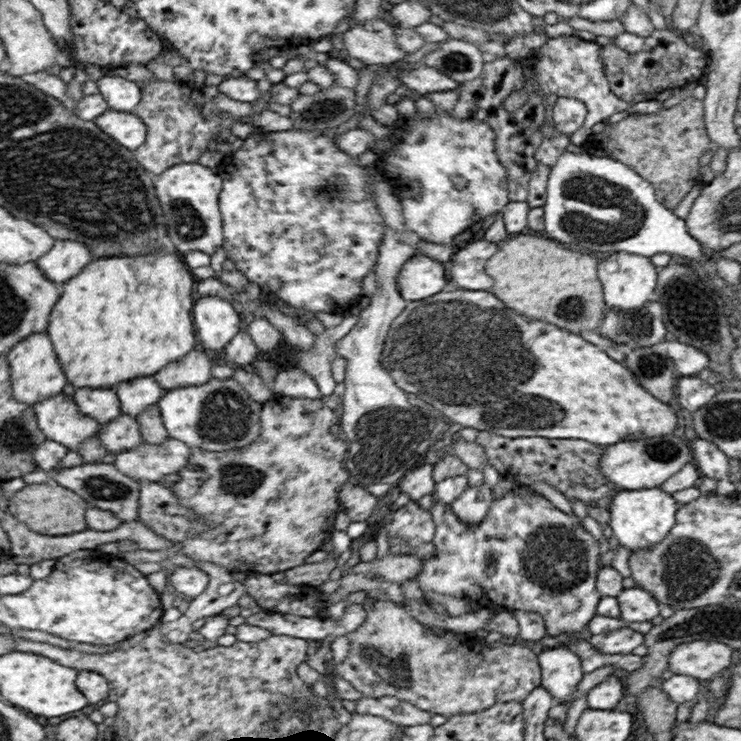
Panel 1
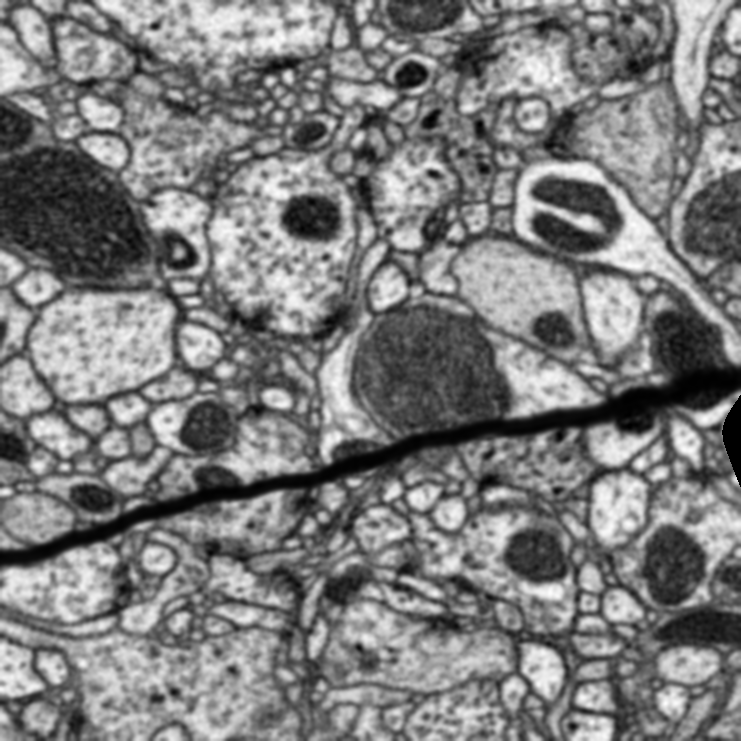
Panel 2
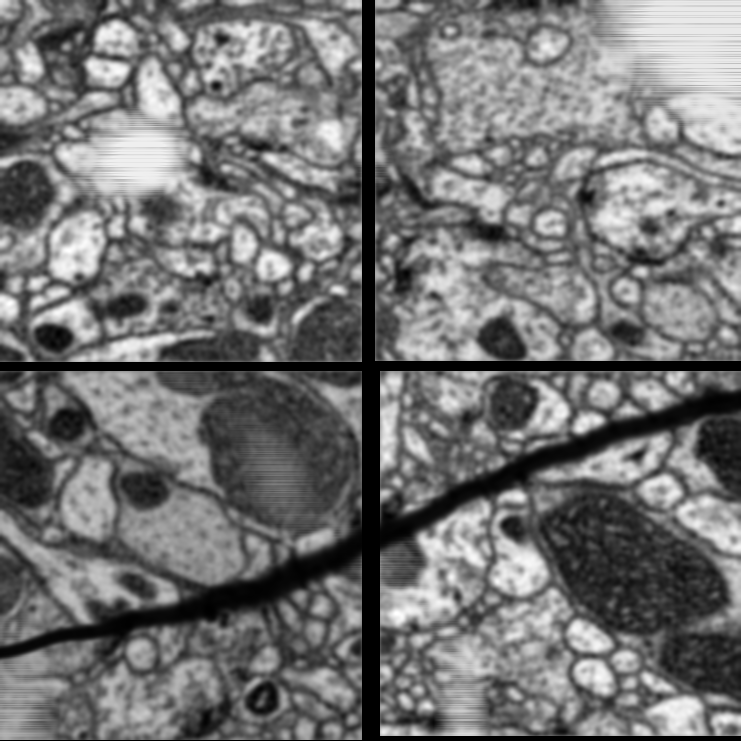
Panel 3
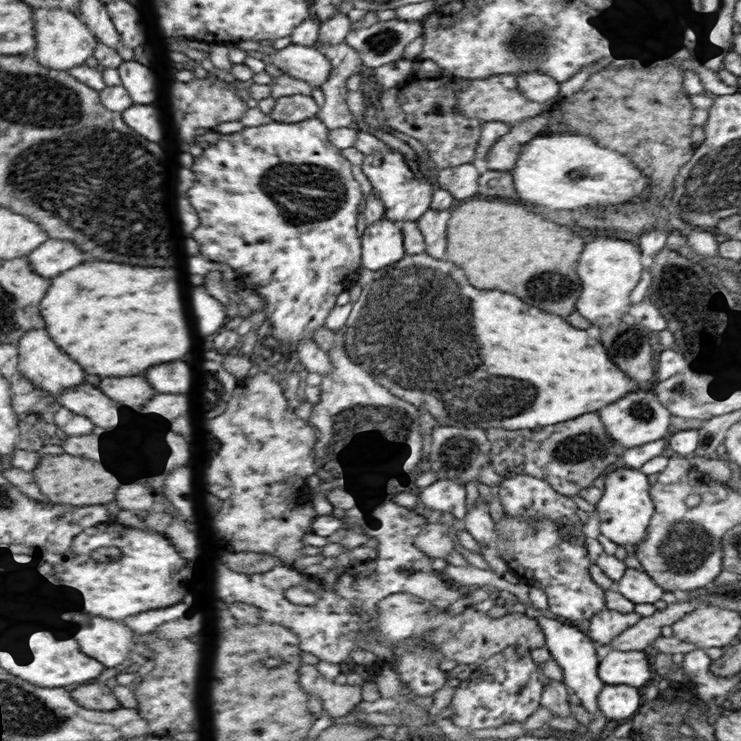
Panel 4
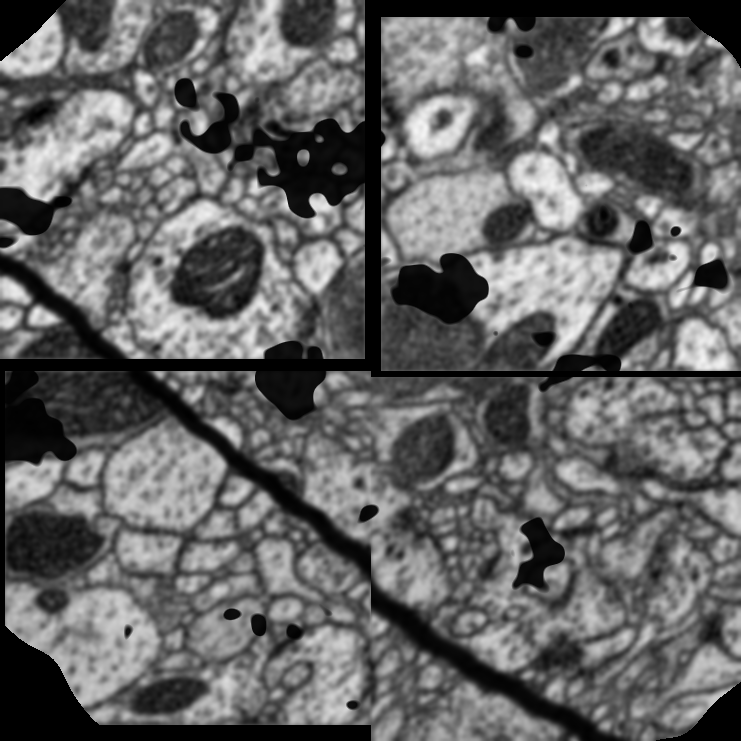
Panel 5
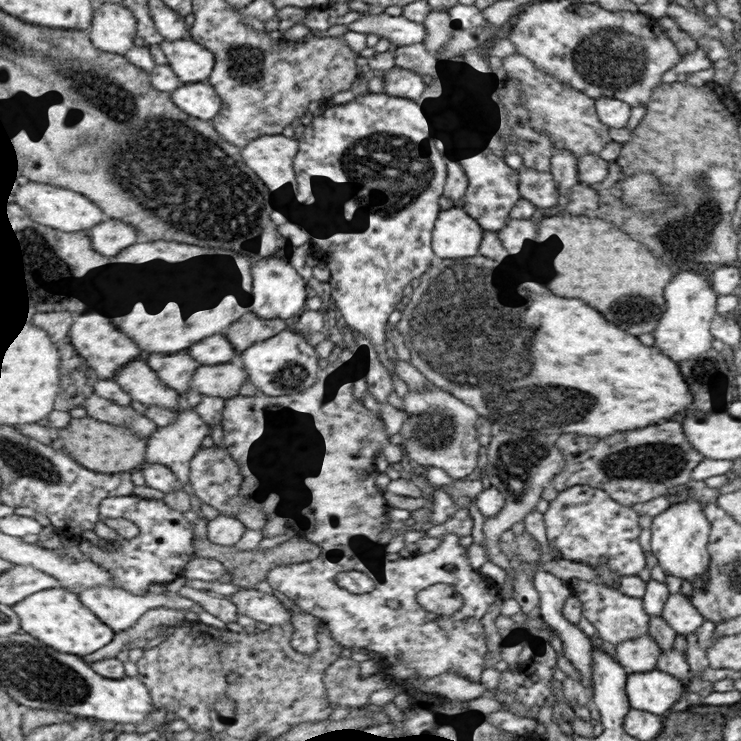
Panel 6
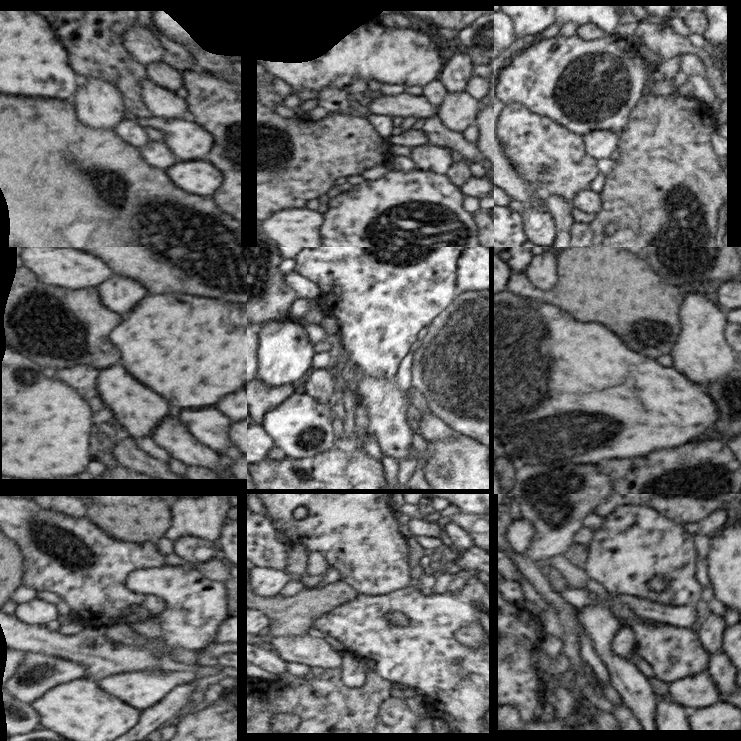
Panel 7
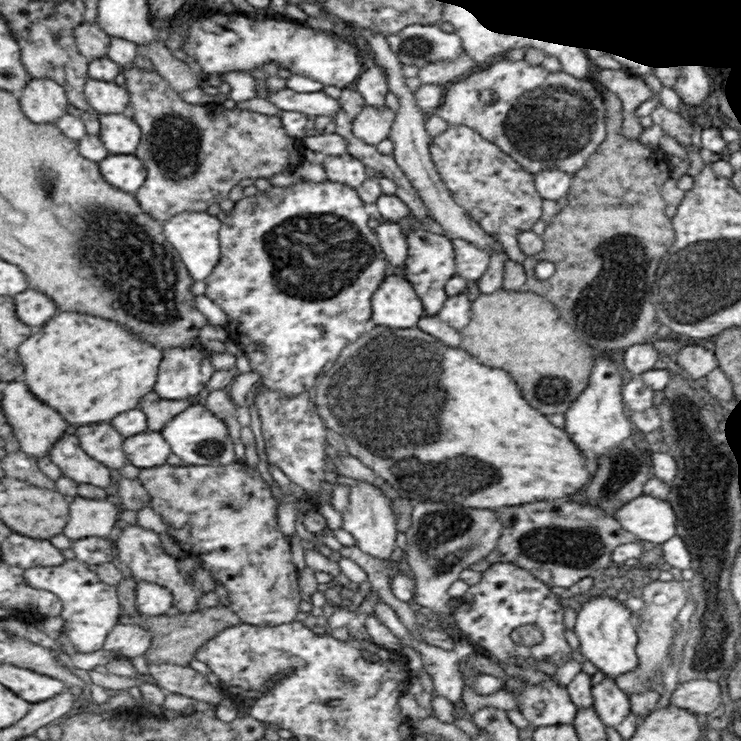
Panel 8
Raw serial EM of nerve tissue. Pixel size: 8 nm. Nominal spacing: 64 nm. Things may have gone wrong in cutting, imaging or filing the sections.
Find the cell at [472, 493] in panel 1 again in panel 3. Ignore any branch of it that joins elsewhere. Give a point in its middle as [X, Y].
[244, 245]

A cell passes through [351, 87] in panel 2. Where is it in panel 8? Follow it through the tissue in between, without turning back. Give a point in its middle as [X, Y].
[316, 105]

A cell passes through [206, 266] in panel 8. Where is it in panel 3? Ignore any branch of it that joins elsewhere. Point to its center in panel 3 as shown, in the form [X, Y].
[519, 568]

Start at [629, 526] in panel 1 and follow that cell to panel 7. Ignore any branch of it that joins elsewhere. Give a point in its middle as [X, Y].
[736, 559]

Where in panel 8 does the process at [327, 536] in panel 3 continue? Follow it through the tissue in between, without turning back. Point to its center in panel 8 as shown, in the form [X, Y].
[397, 308]

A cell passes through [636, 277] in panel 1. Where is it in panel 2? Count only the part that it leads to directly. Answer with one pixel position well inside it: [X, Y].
[613, 306]

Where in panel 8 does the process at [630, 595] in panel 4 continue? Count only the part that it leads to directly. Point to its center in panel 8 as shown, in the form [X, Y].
[612, 705]

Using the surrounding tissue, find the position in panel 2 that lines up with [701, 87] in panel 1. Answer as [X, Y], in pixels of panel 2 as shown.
[666, 63]

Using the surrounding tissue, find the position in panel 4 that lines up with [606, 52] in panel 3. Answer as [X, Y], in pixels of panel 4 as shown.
[173, 717]

